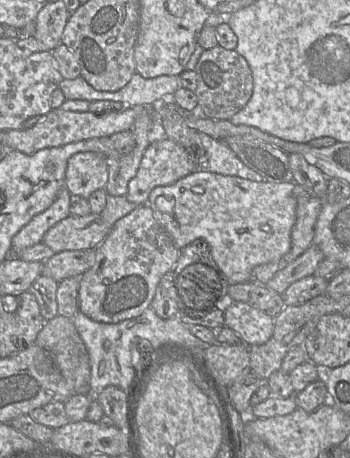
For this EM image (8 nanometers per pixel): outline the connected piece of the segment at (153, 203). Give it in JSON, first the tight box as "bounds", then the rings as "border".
{"bounds":[147,169,296,284],"border":[[[198,169],[174,184],[155,187],[149,195],[147,205],[179,249],[196,239],[204,239],[210,247],[214,262],[228,282],[241,284],[252,280],[252,271],[256,266],[278,261],[289,252],[291,231],[296,221],[295,186],[294,182],[257,182]]]}

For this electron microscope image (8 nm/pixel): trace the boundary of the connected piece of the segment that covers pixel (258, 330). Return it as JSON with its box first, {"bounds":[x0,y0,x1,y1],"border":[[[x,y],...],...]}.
{"bounds":[223,301,275,347],"border":[[[228,301],[223,312],[225,326],[236,332],[248,347],[266,343],[273,334],[275,317],[246,302]]]}

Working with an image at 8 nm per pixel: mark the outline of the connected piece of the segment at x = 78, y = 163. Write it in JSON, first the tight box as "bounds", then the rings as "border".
{"bounds":[65,152,108,199],"border":[[[78,152],[67,162],[65,186],[71,195],[88,199],[90,195],[105,189],[108,182],[107,158],[96,152]]]}

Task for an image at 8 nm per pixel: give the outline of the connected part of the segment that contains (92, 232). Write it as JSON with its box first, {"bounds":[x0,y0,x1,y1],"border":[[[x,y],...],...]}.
{"bounds":[42,214,111,253],"border":[[[70,214],[52,226],[43,236],[42,243],[55,253],[71,250],[96,249],[111,231],[100,214],[86,216]]]}

